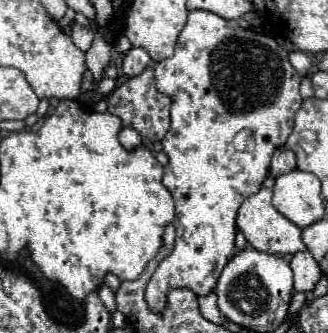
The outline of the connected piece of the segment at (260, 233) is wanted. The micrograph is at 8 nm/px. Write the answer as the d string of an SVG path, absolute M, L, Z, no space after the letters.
M261 188L257 194L249 196L241 204L239 216L237 216L237 228L245 234L245 238L251 246L257 246L257 250L273 250L273 254L285 256L285 254L297 254L307 248L301 240L301 228L295 226L291 220L287 220L281 212L277 212L273 208L269 188Z

